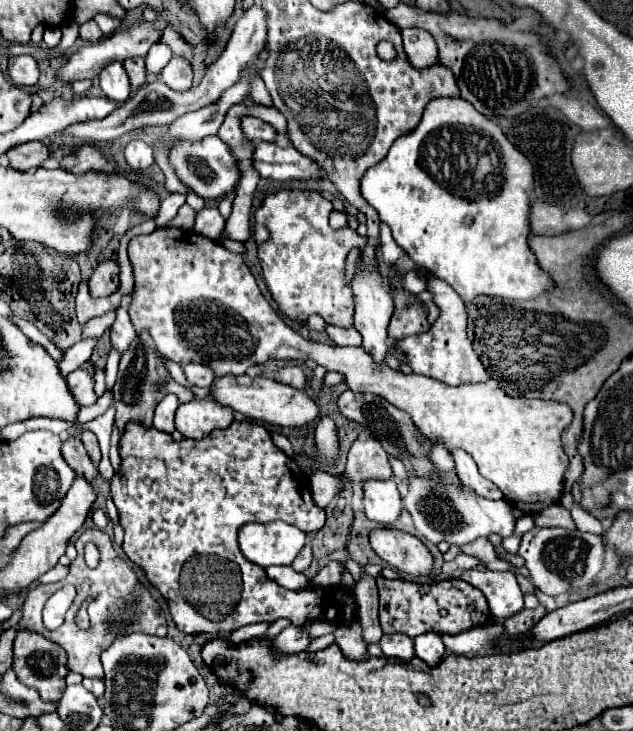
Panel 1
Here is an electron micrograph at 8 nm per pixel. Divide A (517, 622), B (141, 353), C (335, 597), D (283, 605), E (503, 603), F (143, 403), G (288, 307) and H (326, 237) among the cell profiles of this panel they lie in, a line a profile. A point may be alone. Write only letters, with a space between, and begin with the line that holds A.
A
B F
C D
E
G H

